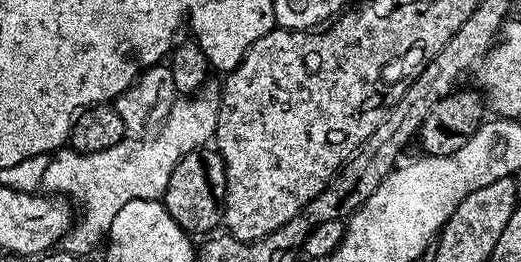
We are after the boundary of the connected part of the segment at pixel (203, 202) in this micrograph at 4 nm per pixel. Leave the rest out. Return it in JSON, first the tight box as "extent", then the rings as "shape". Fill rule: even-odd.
{"extent":[161,146,226,238],"shape":[[[207,146],[180,158],[176,170],[172,170],[172,178],[168,178],[161,202],[183,230],[189,232],[191,237],[198,238],[201,232],[213,233],[213,228],[223,223],[225,199],[226,167],[222,155]]]}

